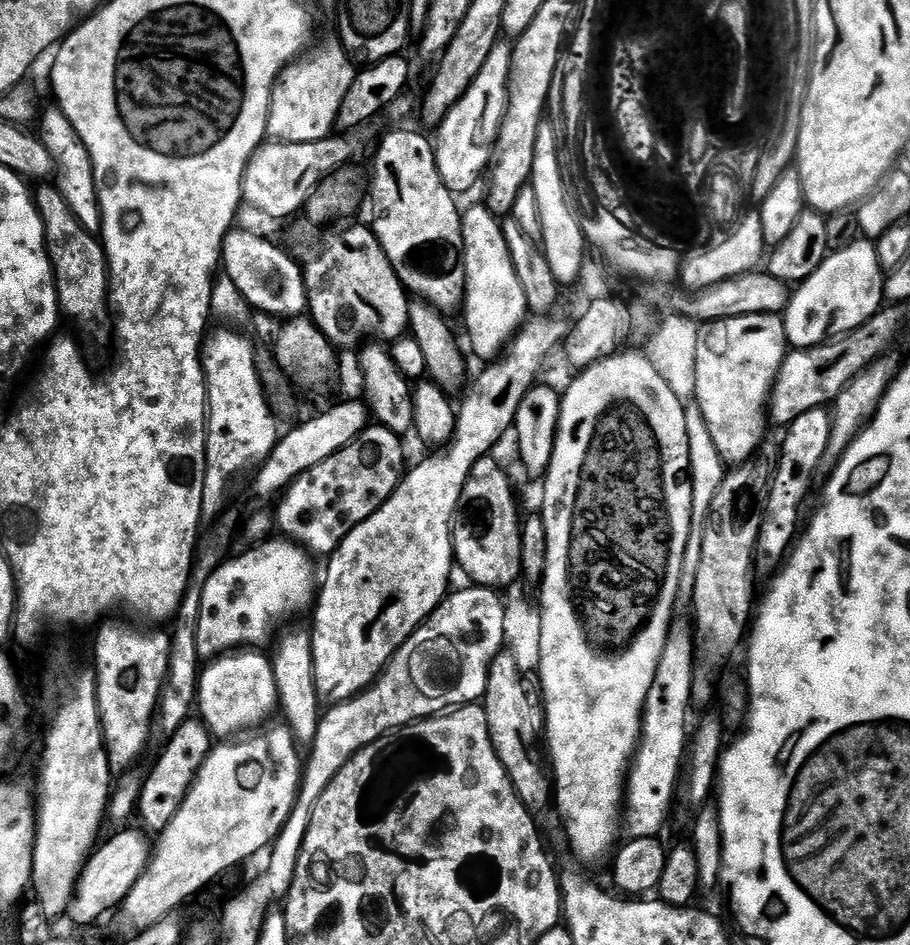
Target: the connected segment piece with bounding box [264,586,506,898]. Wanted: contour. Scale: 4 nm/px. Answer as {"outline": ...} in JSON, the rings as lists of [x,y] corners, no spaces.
{"outline":[[[473,586],[461,592],[453,591],[451,594],[445,596],[439,605],[437,605],[435,612],[432,613],[426,620],[424,620],[423,625],[416,629],[411,636],[405,639],[404,643],[395,652],[395,655],[391,660],[388,661],[386,667],[383,669],[382,675],[369,687],[367,690],[360,692],[359,694],[353,695],[351,698],[345,699],[340,702],[337,708],[332,708],[328,713],[326,711],[319,717],[319,727],[316,729],[316,741],[312,745],[309,760],[306,760],[306,769],[303,771],[303,779],[301,781],[301,787],[298,791],[296,797],[296,804],[292,807],[292,812],[288,815],[288,821],[284,823],[283,828],[281,828],[279,834],[276,835],[275,840],[272,841],[270,845],[270,853],[272,852],[272,857],[269,858],[268,864],[266,864],[266,870],[268,871],[268,880],[264,880],[264,888],[276,888],[275,895],[277,898],[283,897],[287,893],[294,874],[296,873],[296,863],[300,857],[300,851],[304,845],[304,839],[308,833],[308,827],[312,821],[312,808],[318,802],[320,795],[328,788],[328,783],[343,770],[345,764],[356,755],[357,752],[361,752],[367,744],[372,744],[376,740],[380,739],[381,736],[391,733],[393,730],[399,730],[406,724],[414,724],[425,718],[435,717],[437,714],[447,713],[449,710],[455,710],[466,704],[475,704],[477,702],[483,701],[485,692],[488,691],[490,687],[490,681],[488,681],[488,667],[492,664],[492,659],[500,652],[500,647],[503,649],[505,647],[505,639],[503,632],[503,616],[504,616],[504,603],[501,593],[495,588],[481,588],[479,586]]]}

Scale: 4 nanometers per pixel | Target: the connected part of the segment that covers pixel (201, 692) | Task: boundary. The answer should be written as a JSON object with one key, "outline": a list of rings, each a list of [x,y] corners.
{"outline":[[[244,650],[239,654],[228,654],[217,659],[208,669],[203,669],[198,680],[198,708],[204,711],[203,723],[217,736],[224,736],[227,732],[240,732],[243,728],[252,728],[260,724],[277,707],[278,695],[273,661],[267,656],[259,656],[259,651]]]}

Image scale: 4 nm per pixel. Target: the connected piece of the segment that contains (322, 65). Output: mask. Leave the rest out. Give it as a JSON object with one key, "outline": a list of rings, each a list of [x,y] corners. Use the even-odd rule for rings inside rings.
{"outline":[[[339,35],[322,37],[320,45],[310,52],[289,64],[276,77],[268,111],[267,130],[267,135],[273,141],[286,144],[318,142],[333,135],[339,108],[357,78],[357,65],[344,49]]]}

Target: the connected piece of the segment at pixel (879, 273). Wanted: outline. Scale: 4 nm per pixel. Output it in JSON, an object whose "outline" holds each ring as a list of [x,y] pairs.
{"outline":[[[868,238],[856,240],[846,250],[829,254],[822,266],[791,293],[782,316],[788,343],[799,350],[814,348],[829,337],[839,338],[862,326],[880,311],[885,300],[886,272],[880,263],[877,245]]]}

